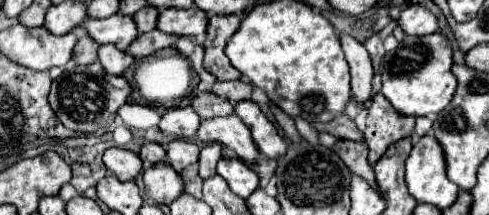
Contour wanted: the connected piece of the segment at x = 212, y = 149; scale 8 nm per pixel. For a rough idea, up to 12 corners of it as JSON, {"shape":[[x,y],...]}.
{"shape":[[209,144],[199,154],[199,176],[215,176],[221,146]]}

